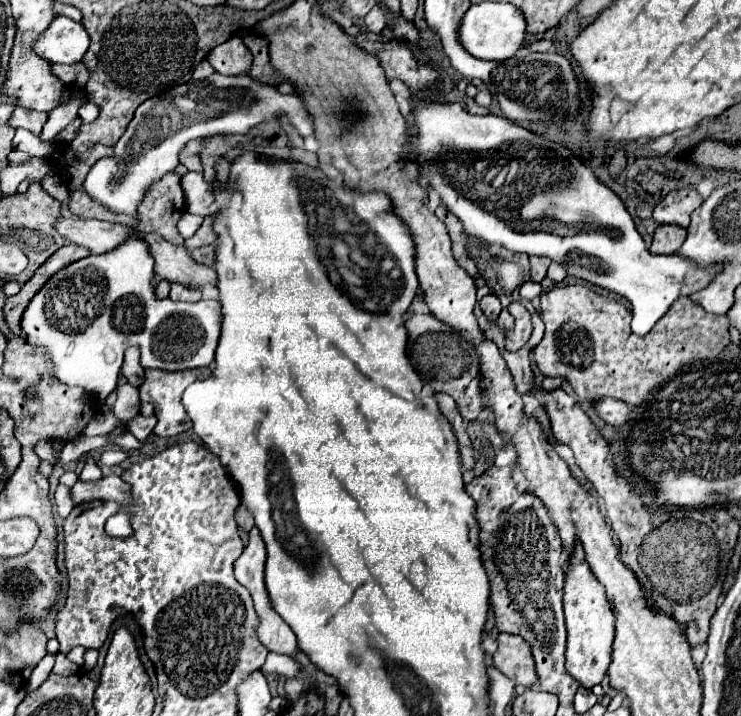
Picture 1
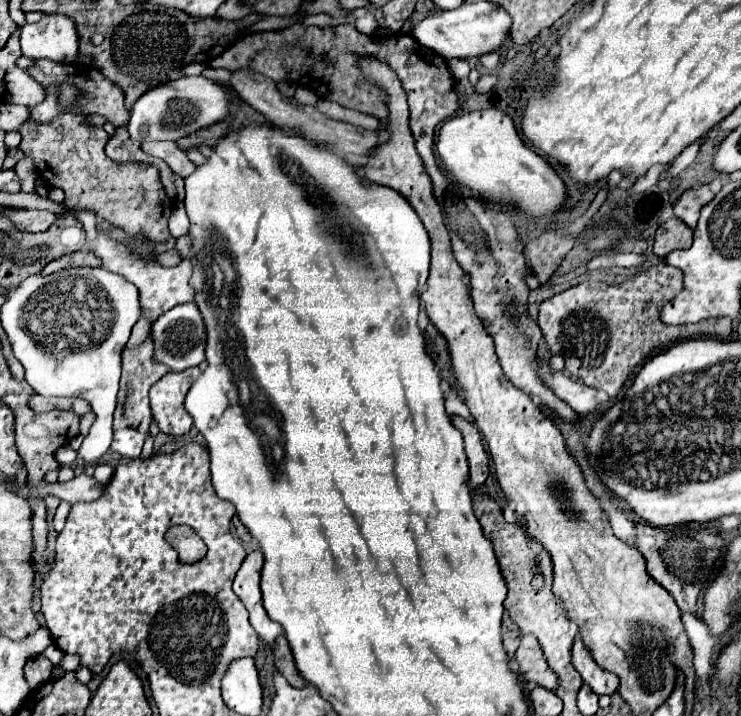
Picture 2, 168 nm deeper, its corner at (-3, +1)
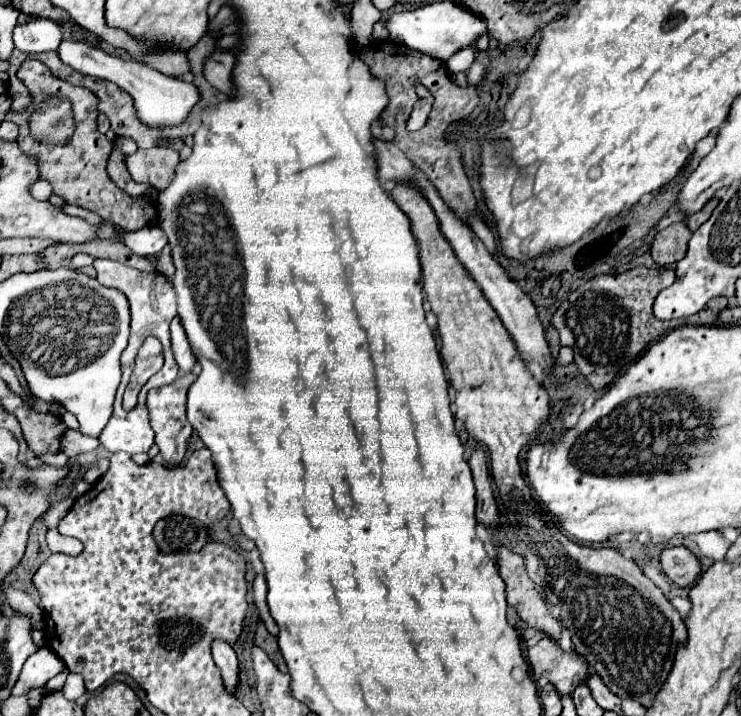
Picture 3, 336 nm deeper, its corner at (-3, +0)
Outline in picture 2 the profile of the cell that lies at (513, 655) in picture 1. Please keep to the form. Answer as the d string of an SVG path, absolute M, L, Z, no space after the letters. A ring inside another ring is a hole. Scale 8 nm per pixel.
M525 636L515 652L515 660L519 664L519 672L529 684L545 686L549 690L555 690L559 686L559 678L549 668L543 650L535 636Z

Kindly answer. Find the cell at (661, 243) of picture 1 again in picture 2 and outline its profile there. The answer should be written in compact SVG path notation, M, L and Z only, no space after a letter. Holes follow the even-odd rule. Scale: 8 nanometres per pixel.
M671 216L667 222L663 222L657 228L653 252L655 252L655 256L665 258L673 250L691 248L691 242L693 242L693 230L687 228L687 224L683 224L679 218Z

